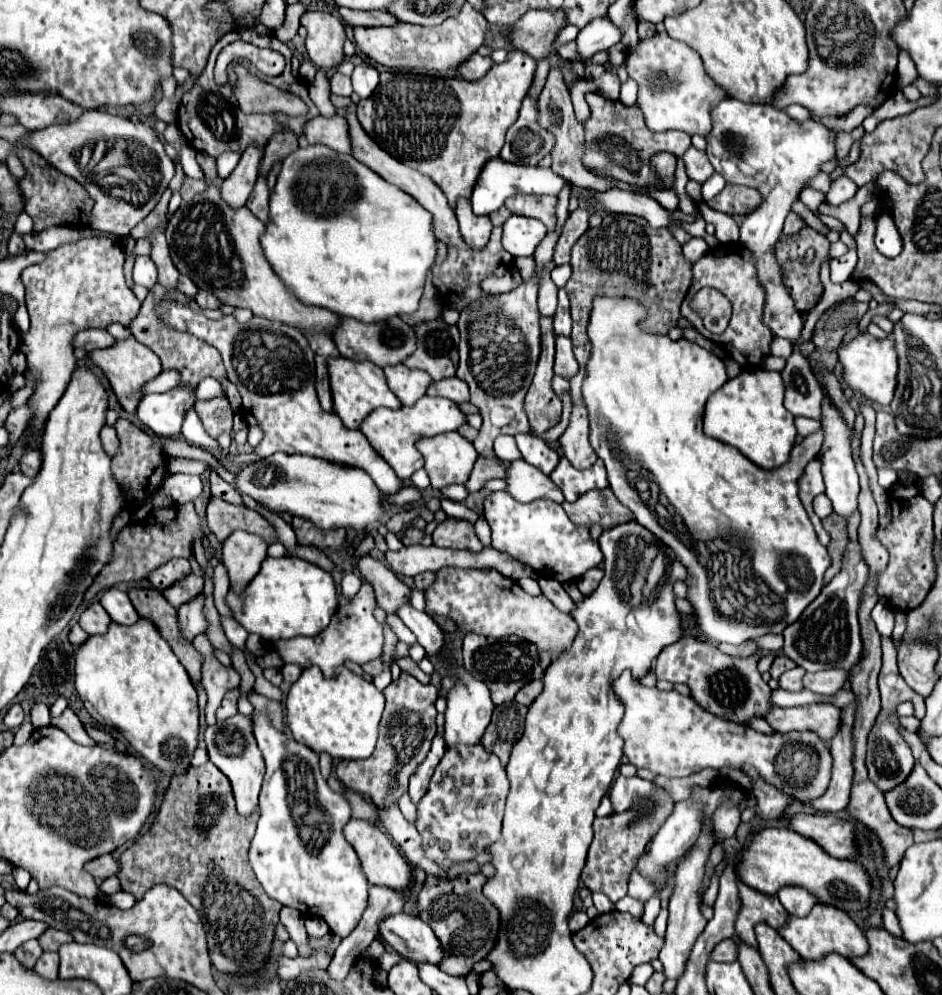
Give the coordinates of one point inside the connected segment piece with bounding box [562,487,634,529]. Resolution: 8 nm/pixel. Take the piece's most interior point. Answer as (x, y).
(601, 506)

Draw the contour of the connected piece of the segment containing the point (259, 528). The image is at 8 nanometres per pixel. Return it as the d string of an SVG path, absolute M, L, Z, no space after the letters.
M212 497L208 503L208 527L218 541L224 541L236 529L256 533L268 543L272 543L274 537L274 527L258 511L244 505L232 505L220 497Z

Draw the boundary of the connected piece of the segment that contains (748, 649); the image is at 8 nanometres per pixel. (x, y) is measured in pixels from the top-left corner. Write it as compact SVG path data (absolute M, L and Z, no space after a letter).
M746 641L742 645L726 645L726 643L722 643L722 645L718 645L718 649L722 653L726 653L726 655L730 655L730 657L750 657L750 655L756 653L756 643L754 641Z

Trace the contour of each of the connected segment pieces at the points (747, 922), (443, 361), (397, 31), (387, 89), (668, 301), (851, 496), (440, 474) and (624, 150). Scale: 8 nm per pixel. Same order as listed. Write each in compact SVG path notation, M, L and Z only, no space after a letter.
M736 881L736 885L740 895L740 911L736 915L736 925L734 925L736 937L756 947L754 923L768 923L770 927L778 929L786 921L788 913L784 911L776 895L762 895L752 887L746 887L742 881Z
M432 319L428 325L416 323L416 351L402 363L410 369L426 371L434 381L452 377L458 367L458 327L444 323L444 319Z
M470 3L462 5L462 11L454 19L438 27L418 27L410 23L396 23L394 27L354 27L354 39L358 49L388 69L430 69L438 73L454 73L460 63L484 45L488 33L488 21Z
M510 51L506 63L496 63L478 81L384 71L374 95L358 103L356 115L384 151L428 175L444 191L450 207L456 207L460 197L470 199L482 167L498 157L506 129L518 117L520 103L532 85L534 71L536 61L522 51Z
M606 215L602 225L588 229L572 247L572 277L566 283L566 291L572 307L572 345L580 371L570 379L570 391L574 411L570 425L560 437L564 457L576 469L588 469L596 463L596 453L588 441L588 411L582 403L582 379L586 377L586 363L590 359L590 339L586 335L586 323L590 321L594 297L628 297L646 307L646 319L640 327L646 333L666 335L670 327L680 319L680 305L692 283L692 265L684 261L682 247L668 229L652 229L642 217L636 215Z
M824 397L824 403L822 403L822 429L824 429L824 445L820 451L820 461L822 461L824 483L826 483L826 495L834 505L834 513L844 517L844 521L848 523L848 519L858 511L860 485L858 485L858 473L852 461L852 451L850 451L850 429L846 427L842 415L830 403L828 397Z
M456 431L422 437L416 447L424 457L424 469L436 491L452 483L466 483L478 457L474 445Z
M588 93L588 107L590 107L590 117L584 123L586 155L582 161L590 171L608 173L630 185L652 187L652 185L660 185L660 179L658 175L654 175L650 159L661 151L681 157L681 154L691 146L691 137L682 131L662 133L650 131L644 123L642 111L636 105L626 107L620 101L610 101L598 93Z

